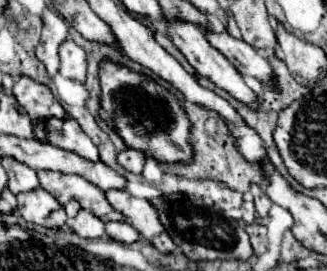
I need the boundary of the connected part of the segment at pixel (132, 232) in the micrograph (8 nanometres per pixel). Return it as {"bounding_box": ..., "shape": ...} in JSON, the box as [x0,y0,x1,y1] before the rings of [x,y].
{"bounding_box":[106,223,140,243],"shape":[[[106,223],[106,235],[120,243],[134,243],[140,239],[140,233],[128,223]]]}

